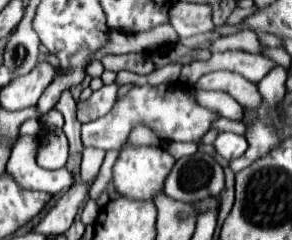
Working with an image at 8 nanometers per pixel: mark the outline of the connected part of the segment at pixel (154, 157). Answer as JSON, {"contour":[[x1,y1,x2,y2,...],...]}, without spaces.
{"contour":[[123,146,115,166,113,166,113,184,121,196,131,200,155,200,163,192,163,180,169,176,175,158,151,146]]}

